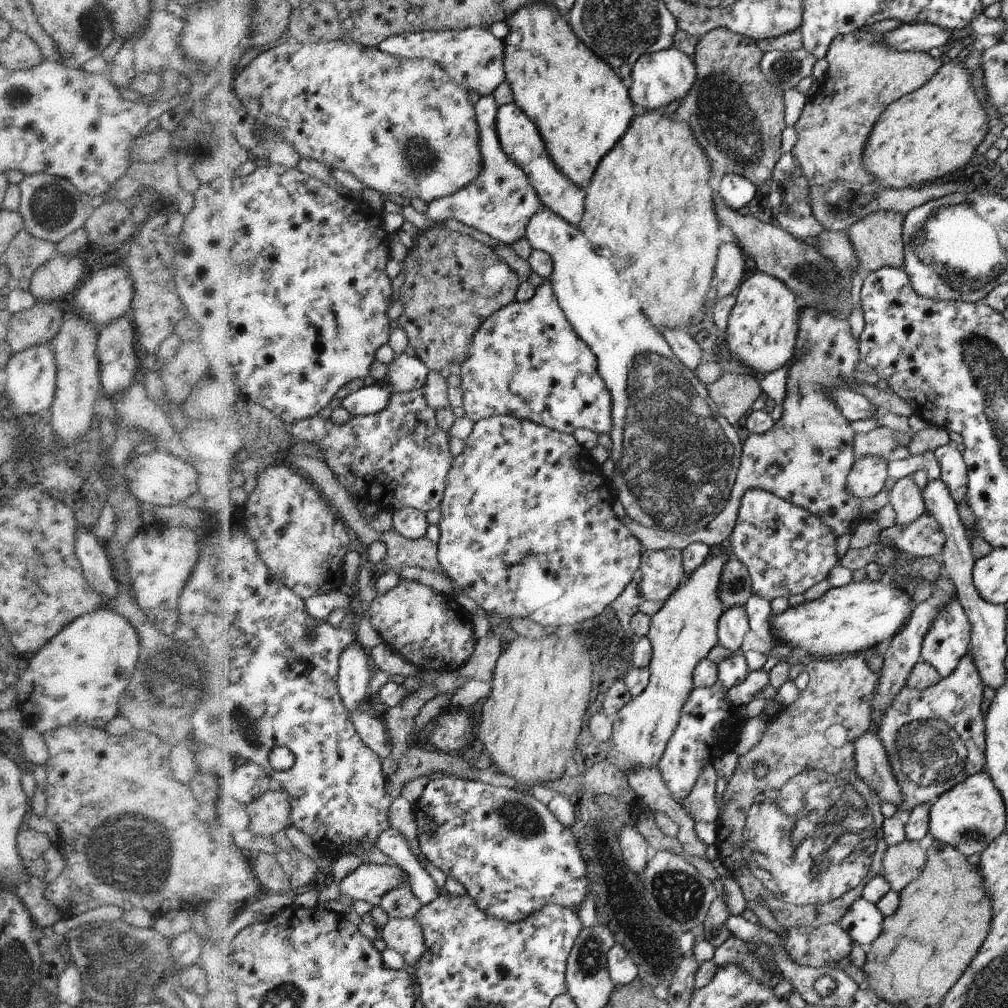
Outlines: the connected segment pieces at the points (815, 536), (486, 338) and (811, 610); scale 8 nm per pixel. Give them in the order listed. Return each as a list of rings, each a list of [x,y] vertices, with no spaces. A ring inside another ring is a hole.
[[[764,489],[745,492],[741,498],[739,518],[729,540],[734,558],[747,565],[754,584],[754,594],[770,602],[778,596],[789,598],[792,594],[804,594],[811,586],[826,579],[834,565],[840,562],[836,556],[837,536],[828,525],[804,508],[782,500]]]
[[[544,279],[543,284],[536,288],[534,296],[530,300],[524,302],[515,300],[486,318],[473,334],[468,354],[468,360],[462,364],[461,375],[463,376],[463,385],[461,387],[465,390],[464,408],[466,415],[468,418],[474,420],[474,422],[478,422],[480,419],[487,419],[494,415],[512,415],[568,434],[573,434],[579,428],[590,429],[597,434],[600,432],[609,433],[611,431],[611,426],[614,422],[611,417],[614,402],[611,400],[611,392],[607,389],[607,385],[604,384],[603,377],[599,375],[598,357],[575,331],[571,321],[567,319],[564,308],[561,307],[556,292],[553,291],[550,279]]]
[[[866,578],[862,582],[845,584],[841,587],[828,589],[820,598],[808,601],[797,606],[789,606],[787,610],[774,616],[770,615],[769,625],[775,638],[781,643],[792,648],[806,650],[810,658],[819,656],[836,656],[836,654],[854,654],[868,648],[874,648],[880,640],[893,637],[903,627],[911,615],[911,594],[898,587],[894,580],[892,583],[884,584],[880,581],[872,582]]]

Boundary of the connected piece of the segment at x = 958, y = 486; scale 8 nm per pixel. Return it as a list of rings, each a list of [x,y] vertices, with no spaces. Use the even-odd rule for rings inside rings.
[[[952,442],[937,447],[933,452],[938,464],[940,464],[940,478],[949,488],[955,503],[958,504],[962,500],[967,502],[969,468],[962,452]]]

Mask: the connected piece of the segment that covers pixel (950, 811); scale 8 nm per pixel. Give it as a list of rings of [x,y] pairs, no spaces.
[[[985,769],[967,776],[954,788],[943,792],[931,804],[928,837],[956,847],[965,857],[984,852],[1007,826],[1007,809],[1004,796]]]

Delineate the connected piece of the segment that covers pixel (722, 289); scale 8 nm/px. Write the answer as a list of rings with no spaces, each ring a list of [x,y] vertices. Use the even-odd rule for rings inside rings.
[[[728,237],[720,247],[719,260],[716,263],[714,295],[721,299],[732,293],[732,290],[744,278],[744,254],[738,241]]]

